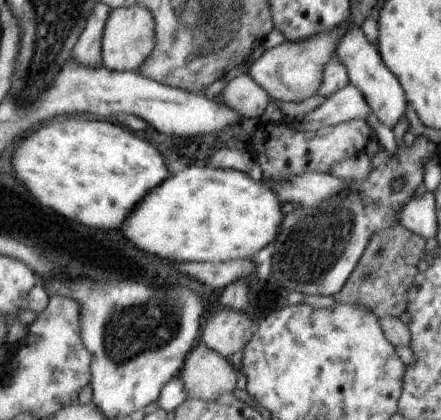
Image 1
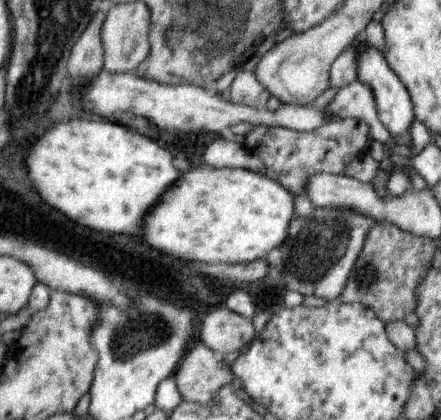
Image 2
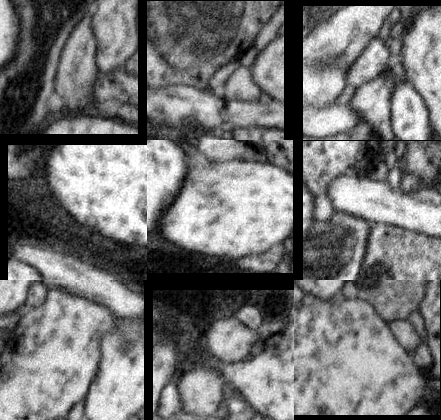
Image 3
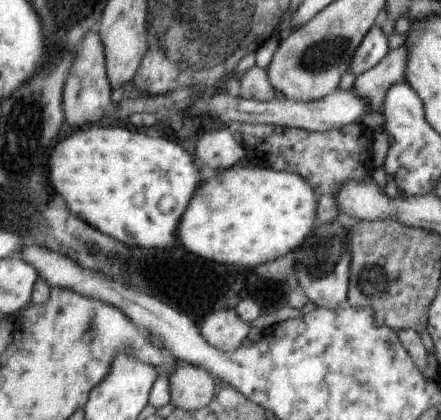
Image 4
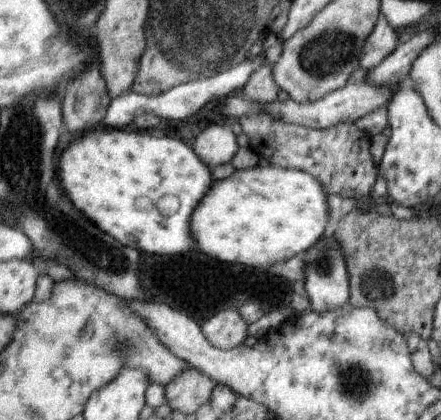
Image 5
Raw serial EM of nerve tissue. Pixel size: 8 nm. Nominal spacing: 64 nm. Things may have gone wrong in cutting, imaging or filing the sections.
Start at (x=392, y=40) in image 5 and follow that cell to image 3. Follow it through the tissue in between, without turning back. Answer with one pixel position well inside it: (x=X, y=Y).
(x=375, y=59)

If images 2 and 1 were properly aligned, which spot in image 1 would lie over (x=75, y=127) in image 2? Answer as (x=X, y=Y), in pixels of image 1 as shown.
(x=75, y=127)

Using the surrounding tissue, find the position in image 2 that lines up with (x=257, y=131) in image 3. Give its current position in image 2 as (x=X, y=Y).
(x=267, y=131)

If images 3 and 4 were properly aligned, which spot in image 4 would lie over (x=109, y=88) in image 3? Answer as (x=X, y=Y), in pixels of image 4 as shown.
(x=118, y=95)

